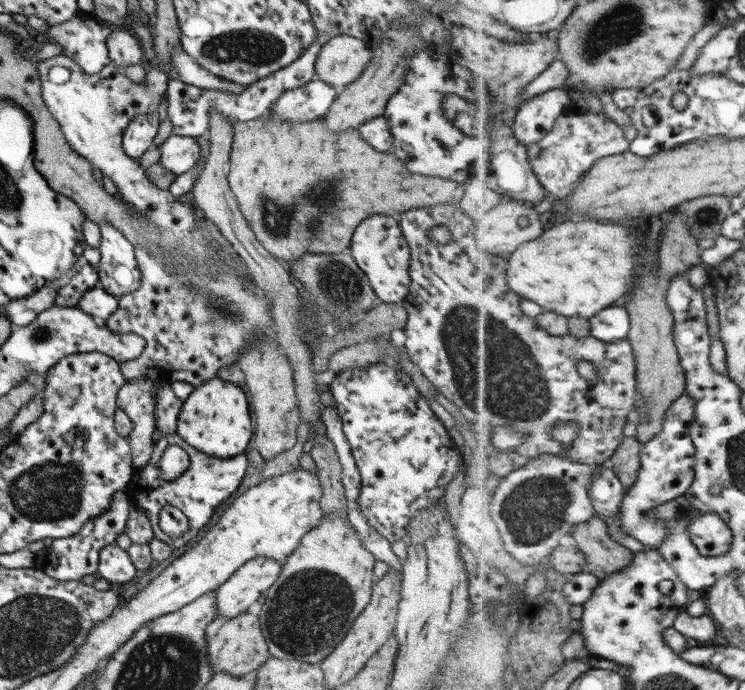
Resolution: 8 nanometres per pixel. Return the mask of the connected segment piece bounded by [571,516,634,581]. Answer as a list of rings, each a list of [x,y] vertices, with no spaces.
[[[593,517],[589,522],[580,522],[571,532],[576,547],[587,556],[587,571],[600,581],[625,571],[633,563],[634,553],[611,540],[607,531],[607,522]]]

